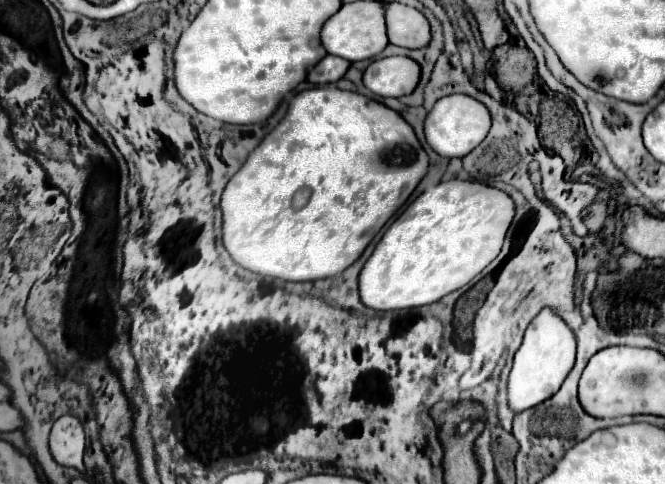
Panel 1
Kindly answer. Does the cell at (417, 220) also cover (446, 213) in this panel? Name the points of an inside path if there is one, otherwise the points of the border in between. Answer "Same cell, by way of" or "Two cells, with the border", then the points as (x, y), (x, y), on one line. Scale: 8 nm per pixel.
Same cell, by way of (438, 216)

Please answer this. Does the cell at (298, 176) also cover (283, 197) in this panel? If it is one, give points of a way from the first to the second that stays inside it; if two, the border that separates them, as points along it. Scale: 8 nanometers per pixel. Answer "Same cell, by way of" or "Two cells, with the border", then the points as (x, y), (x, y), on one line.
Same cell, by way of (291, 187)

